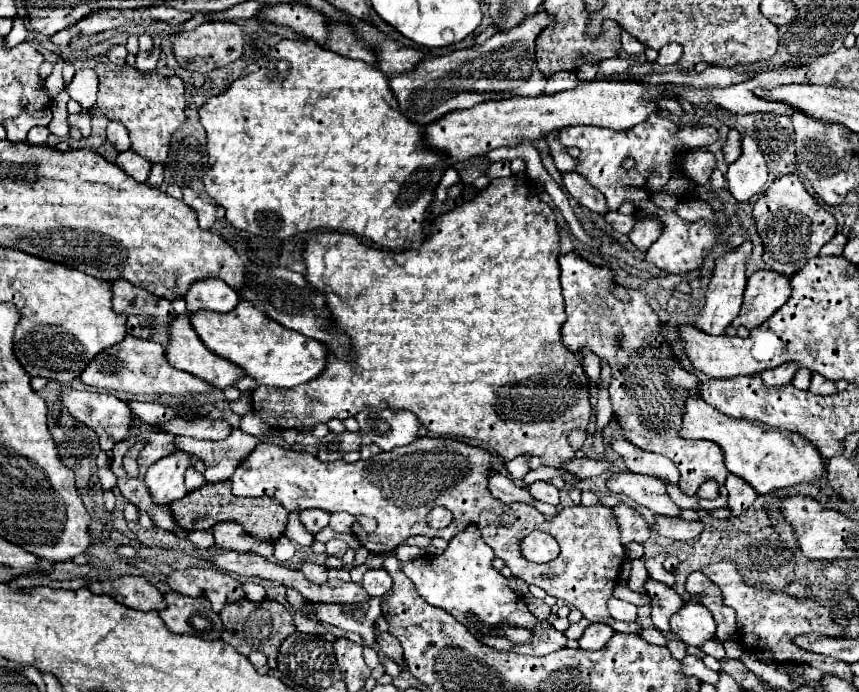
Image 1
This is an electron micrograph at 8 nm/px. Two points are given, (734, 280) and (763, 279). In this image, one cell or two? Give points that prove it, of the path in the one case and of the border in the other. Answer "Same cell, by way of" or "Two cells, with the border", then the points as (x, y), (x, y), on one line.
Two cells, with the border (732, 325), (732, 322), (738, 317), (738, 314), (740, 313), (743, 304), (743, 295), (745, 292), (748, 275)

